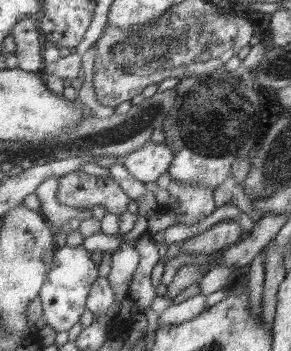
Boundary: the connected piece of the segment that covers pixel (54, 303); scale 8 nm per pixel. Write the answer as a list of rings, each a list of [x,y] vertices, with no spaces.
[[[65,245],[55,253],[55,263],[53,263],[51,271],[47,273],[39,299],[41,299],[46,323],[56,333],[69,331],[73,325],[80,322],[81,316],[85,313],[86,299],[91,291],[91,286],[99,277],[97,270],[97,265],[91,259],[90,251],[85,250],[83,245],[77,247]]]

